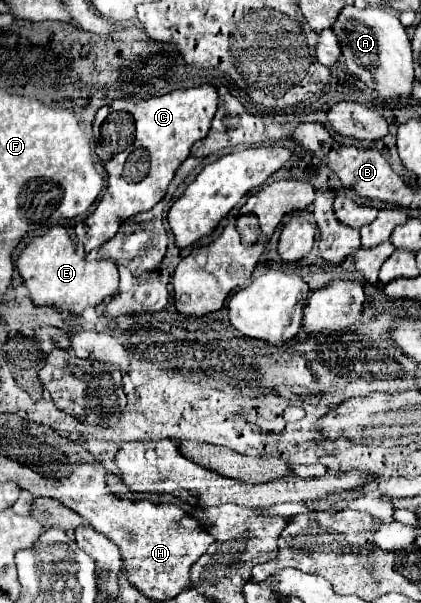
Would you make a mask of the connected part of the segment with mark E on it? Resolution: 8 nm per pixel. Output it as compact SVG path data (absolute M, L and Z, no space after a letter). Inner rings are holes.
M56 225L52 229L48 229L46 235L36 237L18 257L16 267L20 271L20 277L24 279L24 285L30 291L30 299L34 305L54 305L60 311L68 311L74 315L82 315L80 311L84 311L86 307L96 307L106 299L112 299L112 295L118 295L118 267L110 261L110 259L90 259L90 257L80 257L76 253L76 247L70 239L70 235L66 233L64 227Z

